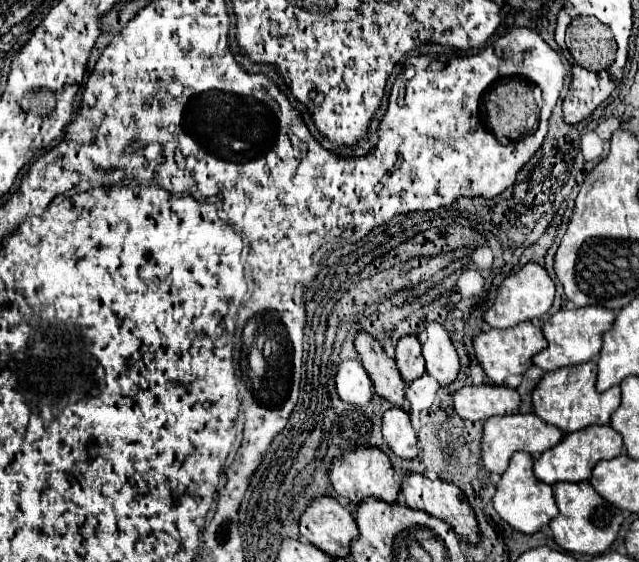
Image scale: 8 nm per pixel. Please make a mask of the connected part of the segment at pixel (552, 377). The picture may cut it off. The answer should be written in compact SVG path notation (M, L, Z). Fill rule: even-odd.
M579 363L573 367L563 367L551 373L545 373L533 395L533 413L541 417L545 423L551 423L563 433L573 433L585 429L589 425L607 425L611 413L621 403L621 389L611 387L605 393L597 393L595 389L595 363Z

